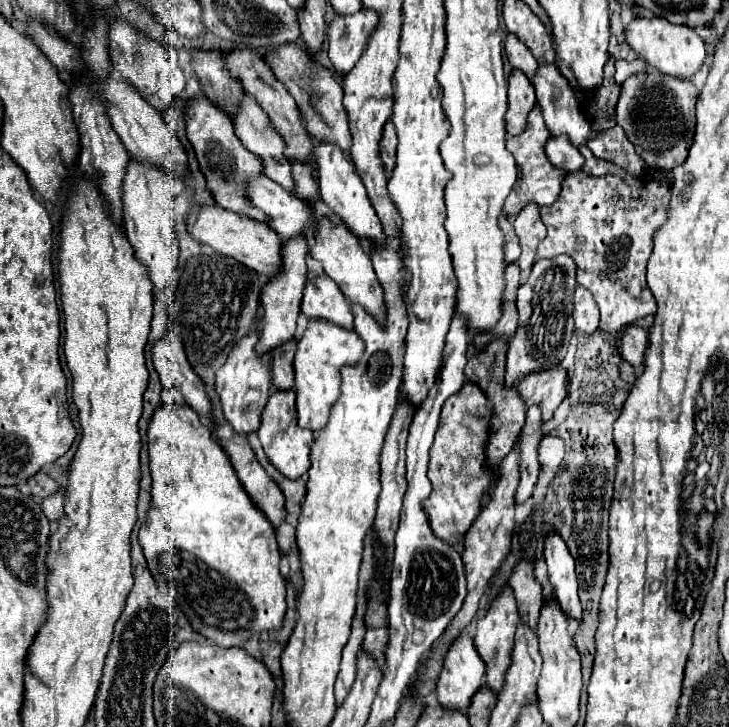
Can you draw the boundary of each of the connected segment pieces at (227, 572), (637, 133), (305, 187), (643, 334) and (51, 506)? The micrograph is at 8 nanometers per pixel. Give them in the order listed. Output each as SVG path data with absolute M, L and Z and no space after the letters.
M167 339L155 343L153 365L165 385L173 383L183 393L187 405L181 407L175 403L165 403L153 413L149 423L147 437L153 499L147 521L139 531L139 543L159 589L175 593L175 599L185 617L191 621L191 627L217 647L241 647L253 635L263 631L279 631L283 627L287 611L287 583L279 571L281 551L275 539L275 527L245 493L241 481L231 469L231 463L227 461L227 455L219 449L219 443L213 439L209 427L205 427L199 419L201 415L211 421L213 405L207 397L205 385L199 381L199 375L191 369L183 345L171 345Z
M651 69L649 73L637 73L629 77L621 85L621 95L617 101L617 123L625 129L629 141L635 145L639 157L653 169L675 169L675 165L681 165L687 159L691 137L695 131L695 103L697 103L697 89L689 79L677 79L659 73L657 69Z
M293 161L293 177L295 177L295 195L307 201L315 199L317 193L317 181L313 179L313 169L303 163Z
M629 325L619 339L619 353L623 359L627 359L631 365L643 365L645 363L645 349L649 345L649 333L643 327Z
M63 487L57 489L55 493L51 493L49 497L45 497L41 507L43 507L43 513L51 519L51 523L55 523L55 517L59 517L59 513L63 513Z

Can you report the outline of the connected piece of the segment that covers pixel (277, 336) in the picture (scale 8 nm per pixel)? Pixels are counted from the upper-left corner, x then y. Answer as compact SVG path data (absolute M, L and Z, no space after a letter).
M303 237L285 241L283 247L283 271L275 277L275 281L269 281L261 293L261 305L263 305L263 317L257 323L259 329L259 345L257 351L265 353L277 345L283 345L295 335L295 321L299 315L301 307L301 297L303 297L303 287L307 281L307 267L305 267L305 257L307 257L307 241Z

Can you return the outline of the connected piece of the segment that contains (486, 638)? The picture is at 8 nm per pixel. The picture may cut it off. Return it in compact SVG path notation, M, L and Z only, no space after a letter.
M505 587L505 591L493 601L487 615L483 619L477 619L477 633L475 633L475 647L487 667L485 685L495 693L499 693L503 689L507 667L511 665L511 649L515 645L517 627L519 627L519 613L517 613L515 597L513 597L511 587Z

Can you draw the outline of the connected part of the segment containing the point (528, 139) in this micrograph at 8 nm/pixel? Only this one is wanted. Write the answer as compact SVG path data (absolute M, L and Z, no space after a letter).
M533 107L533 111L529 113L529 121L527 121L527 129L525 133L517 135L517 137L509 137L507 139L507 149L515 155L517 167L519 167L519 179L511 191L511 195L505 201L503 211L511 217L515 217L529 201L535 201L539 207L541 205L551 205L551 201L555 201L559 197L561 191L561 181L567 173L563 173L563 169L557 169L555 165L549 163L547 155L545 155L545 143L551 139L551 131L547 129L545 121L543 121L543 111L537 107Z

